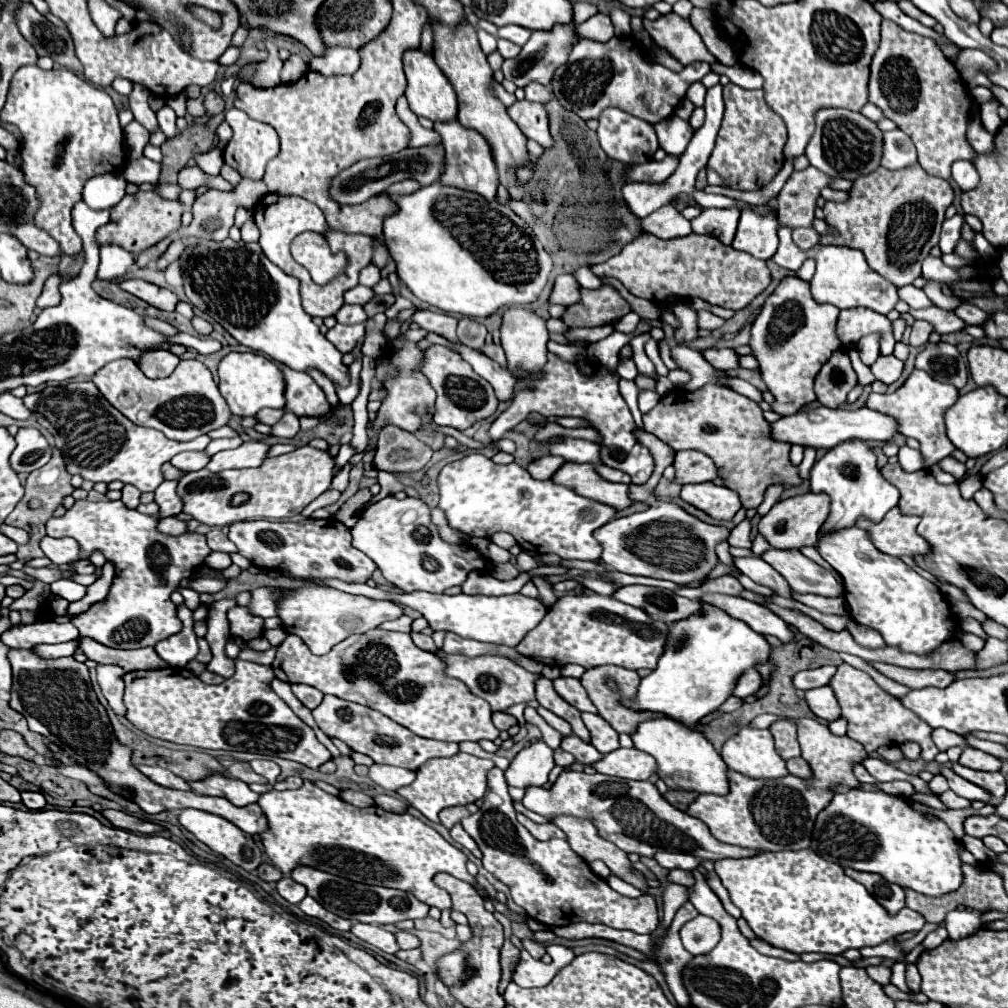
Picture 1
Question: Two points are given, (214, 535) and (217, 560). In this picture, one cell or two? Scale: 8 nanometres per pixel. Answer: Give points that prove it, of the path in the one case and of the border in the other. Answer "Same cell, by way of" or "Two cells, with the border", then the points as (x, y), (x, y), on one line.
Two cells, with the border (212, 550), (229, 554)

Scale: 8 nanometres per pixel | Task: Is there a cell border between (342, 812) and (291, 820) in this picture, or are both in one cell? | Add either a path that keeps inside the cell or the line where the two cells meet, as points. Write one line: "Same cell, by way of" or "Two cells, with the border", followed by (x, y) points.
Same cell, by way of (317, 817)

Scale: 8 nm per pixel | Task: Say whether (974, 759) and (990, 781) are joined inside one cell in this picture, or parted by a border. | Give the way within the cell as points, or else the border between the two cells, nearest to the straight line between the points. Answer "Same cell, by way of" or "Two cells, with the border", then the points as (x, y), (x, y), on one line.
Two cells, with the border (958, 762), (961, 765), (969, 767), (969, 769), (972, 770), (1000, 772)

